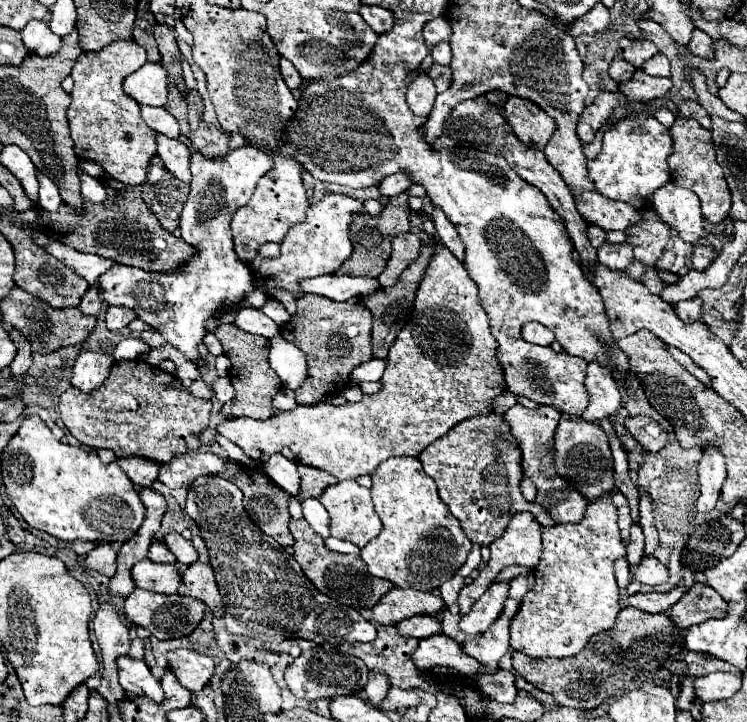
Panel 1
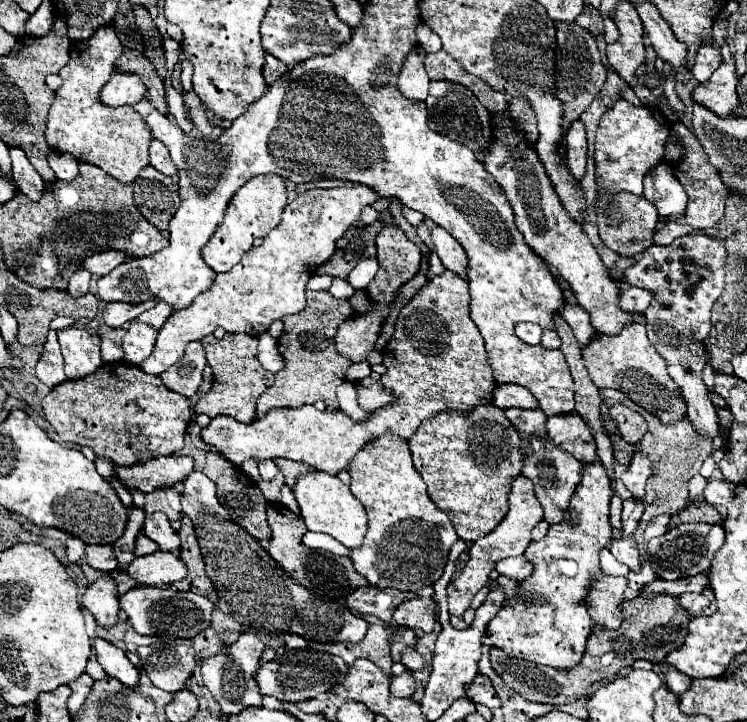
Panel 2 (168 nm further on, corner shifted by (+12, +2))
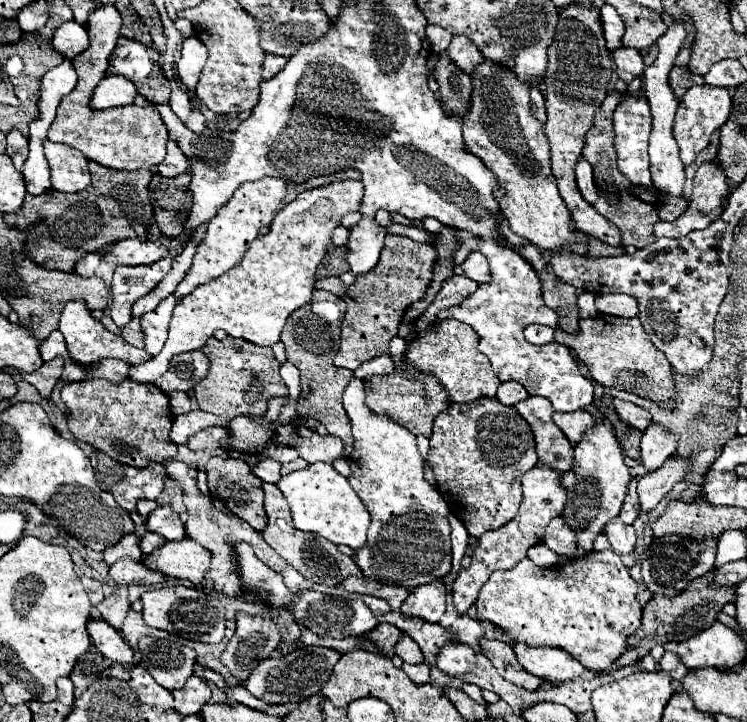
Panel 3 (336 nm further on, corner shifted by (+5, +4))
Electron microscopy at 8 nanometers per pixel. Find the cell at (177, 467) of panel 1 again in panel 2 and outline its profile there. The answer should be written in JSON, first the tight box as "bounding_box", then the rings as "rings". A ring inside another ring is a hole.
{"bounding_box":[116,456,194,494],"rings":[[[160,456],[148,462],[138,462],[134,466],[120,466],[116,468],[116,476],[122,480],[126,488],[138,488],[144,494],[174,486],[190,476],[194,470],[194,458],[190,456]]]}

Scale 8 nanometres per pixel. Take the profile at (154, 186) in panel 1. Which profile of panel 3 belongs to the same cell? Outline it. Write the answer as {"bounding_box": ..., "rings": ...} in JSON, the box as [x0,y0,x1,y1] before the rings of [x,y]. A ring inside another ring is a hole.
{"bounding_box":[149,172,193,240],"rings":[[[185,172],[177,178],[163,178],[155,174],[149,184],[149,200],[153,204],[157,226],[169,240],[179,238],[185,230],[185,222],[193,206],[189,182],[191,174]]]}

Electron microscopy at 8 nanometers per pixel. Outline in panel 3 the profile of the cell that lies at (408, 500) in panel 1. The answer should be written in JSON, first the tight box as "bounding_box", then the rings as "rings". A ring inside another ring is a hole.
{"bounding_box":[343,378,451,590],"rings":[[[359,378],[351,380],[351,384],[343,392],[343,406],[347,416],[351,418],[355,436],[355,452],[349,456],[351,476],[347,480],[371,516],[367,544],[359,548],[355,556],[355,562],[359,564],[363,576],[375,582],[403,586],[407,590],[443,578],[451,570],[451,526],[447,520],[449,506],[443,500],[443,496],[435,488],[431,488],[423,478],[423,462],[417,450],[417,438],[403,426],[395,424],[393,420],[387,420],[387,416],[375,416],[373,412],[367,412],[365,390]]]}

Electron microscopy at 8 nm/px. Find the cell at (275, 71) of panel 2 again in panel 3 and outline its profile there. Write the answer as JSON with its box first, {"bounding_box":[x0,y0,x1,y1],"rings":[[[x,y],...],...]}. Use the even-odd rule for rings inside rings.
{"bounding_box":[263,54,287,80],"rings":[[[267,54],[265,60],[263,60],[263,80],[269,80],[277,72],[281,72],[285,64],[287,64],[287,58],[275,56],[275,54]]]}

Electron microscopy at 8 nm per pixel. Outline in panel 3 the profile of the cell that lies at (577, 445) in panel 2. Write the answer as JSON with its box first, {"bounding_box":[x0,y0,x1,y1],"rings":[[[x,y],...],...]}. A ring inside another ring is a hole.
{"bounding_box":[553,410,595,444],"rings":[[[575,410],[571,414],[553,412],[553,422],[563,430],[571,444],[577,444],[583,438],[583,432],[595,424],[595,418],[587,410]]]}

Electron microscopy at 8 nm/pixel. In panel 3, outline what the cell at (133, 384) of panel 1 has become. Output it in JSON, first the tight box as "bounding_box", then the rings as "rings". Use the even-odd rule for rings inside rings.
{"bounding_box":[61,378,177,468],"rings":[[[103,378],[81,380],[63,386],[61,398],[69,408],[67,426],[71,434],[121,464],[145,468],[153,462],[163,464],[177,454],[177,444],[169,440],[173,424],[169,398],[155,384],[139,384],[133,380],[107,384]]]}

